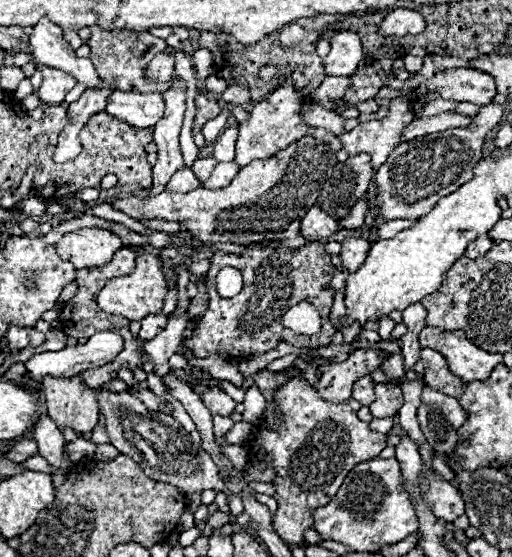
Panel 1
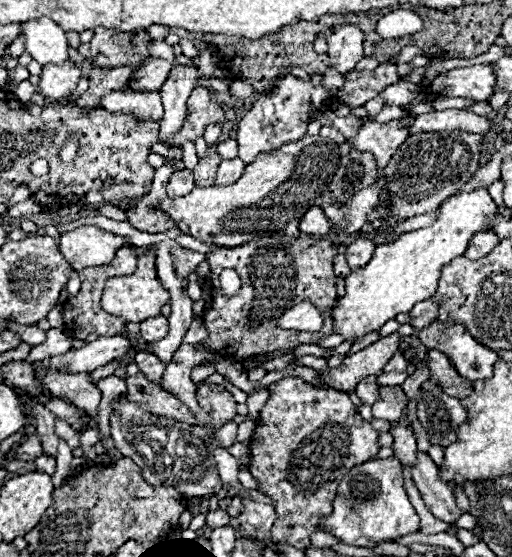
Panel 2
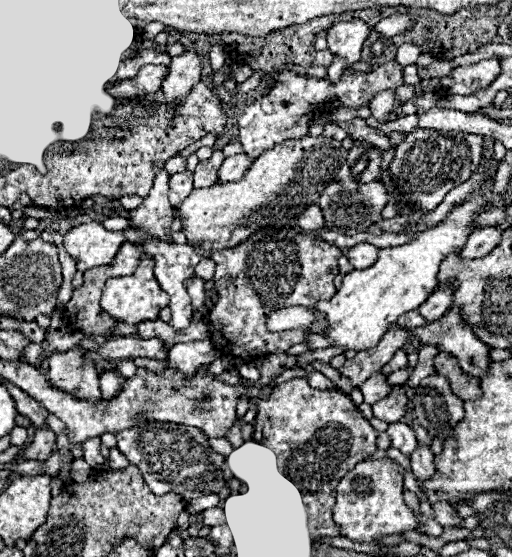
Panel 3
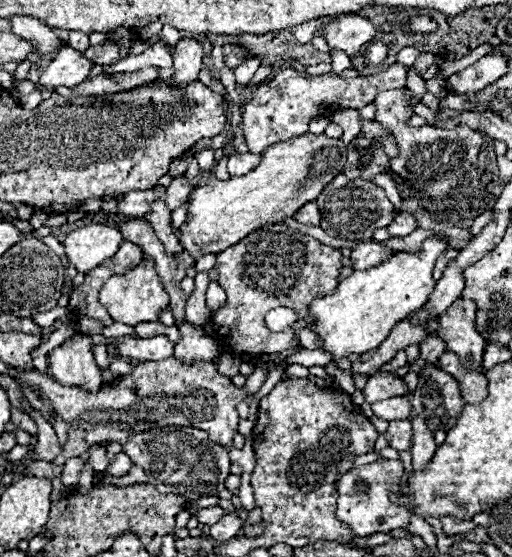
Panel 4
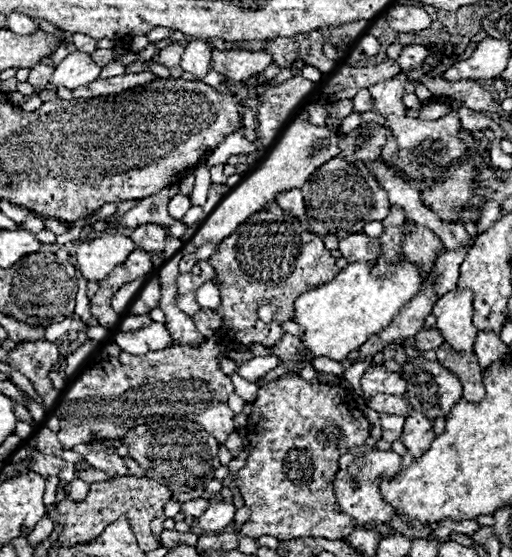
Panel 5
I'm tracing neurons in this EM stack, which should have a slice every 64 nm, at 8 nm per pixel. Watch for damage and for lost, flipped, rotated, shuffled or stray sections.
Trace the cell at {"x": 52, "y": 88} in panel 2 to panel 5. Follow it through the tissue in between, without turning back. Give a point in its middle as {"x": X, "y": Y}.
{"x": 77, "y": 69}

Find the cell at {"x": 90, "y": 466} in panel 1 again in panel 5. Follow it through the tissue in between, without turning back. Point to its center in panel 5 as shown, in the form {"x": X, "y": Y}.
{"x": 142, "y": 501}

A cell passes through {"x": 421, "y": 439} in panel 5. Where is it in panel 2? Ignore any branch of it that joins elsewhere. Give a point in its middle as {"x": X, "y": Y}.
{"x": 439, "y": 498}

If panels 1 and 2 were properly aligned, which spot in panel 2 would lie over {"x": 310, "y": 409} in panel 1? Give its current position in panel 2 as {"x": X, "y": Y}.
{"x": 310, "y": 409}

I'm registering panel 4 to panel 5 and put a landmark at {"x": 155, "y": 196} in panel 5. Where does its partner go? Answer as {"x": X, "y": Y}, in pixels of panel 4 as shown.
{"x": 148, "y": 190}

